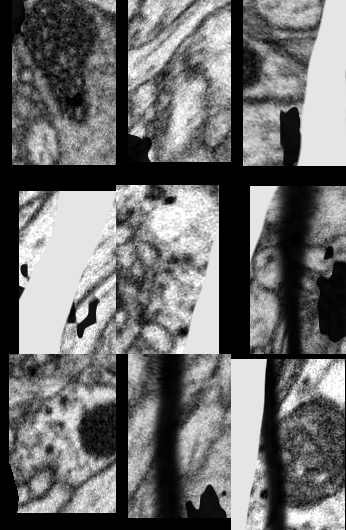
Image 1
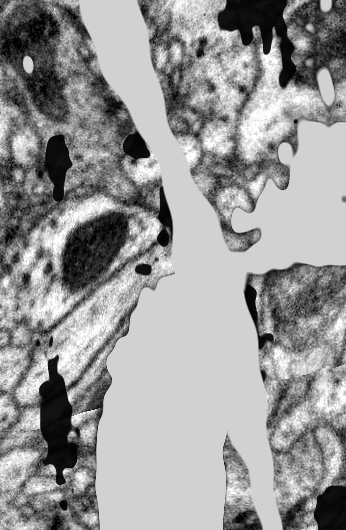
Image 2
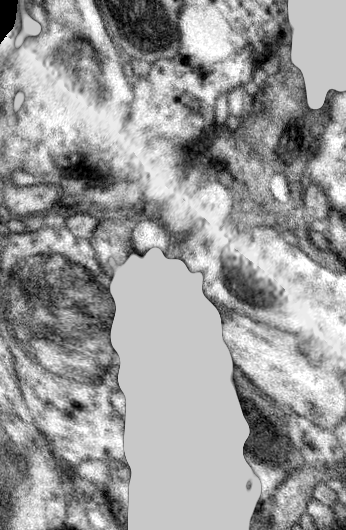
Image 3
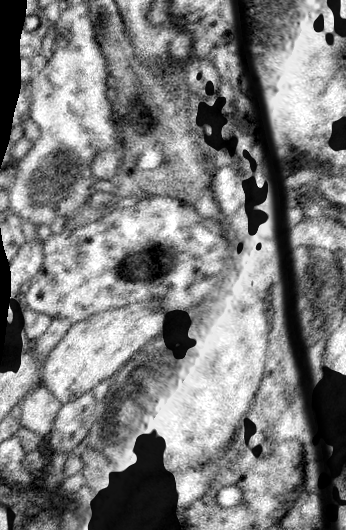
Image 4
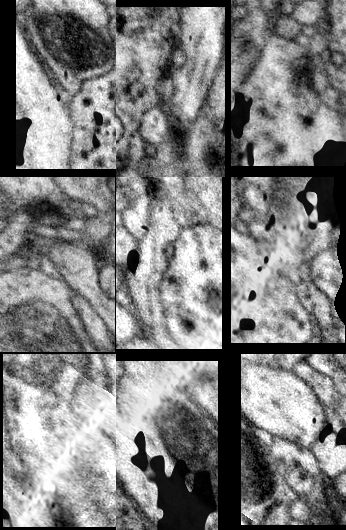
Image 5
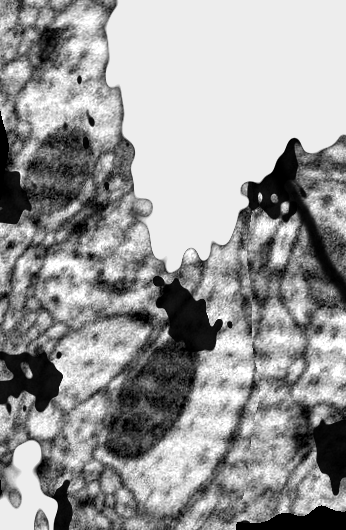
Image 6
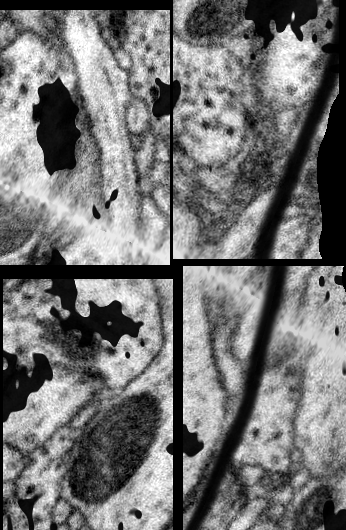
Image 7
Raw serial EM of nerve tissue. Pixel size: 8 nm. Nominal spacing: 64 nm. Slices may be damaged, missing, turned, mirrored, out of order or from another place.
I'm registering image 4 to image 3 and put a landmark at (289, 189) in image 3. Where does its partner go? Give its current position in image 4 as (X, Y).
(136, 156)

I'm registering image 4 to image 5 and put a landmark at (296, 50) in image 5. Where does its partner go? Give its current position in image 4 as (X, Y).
(68, 19)

